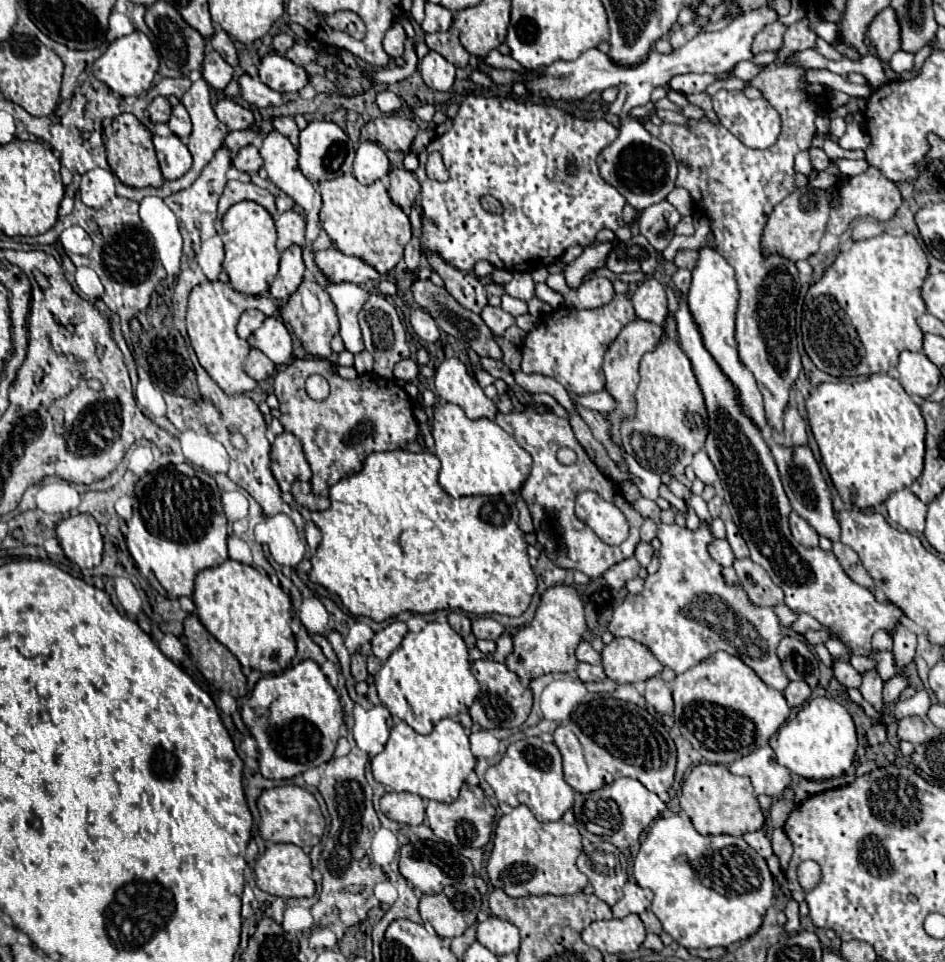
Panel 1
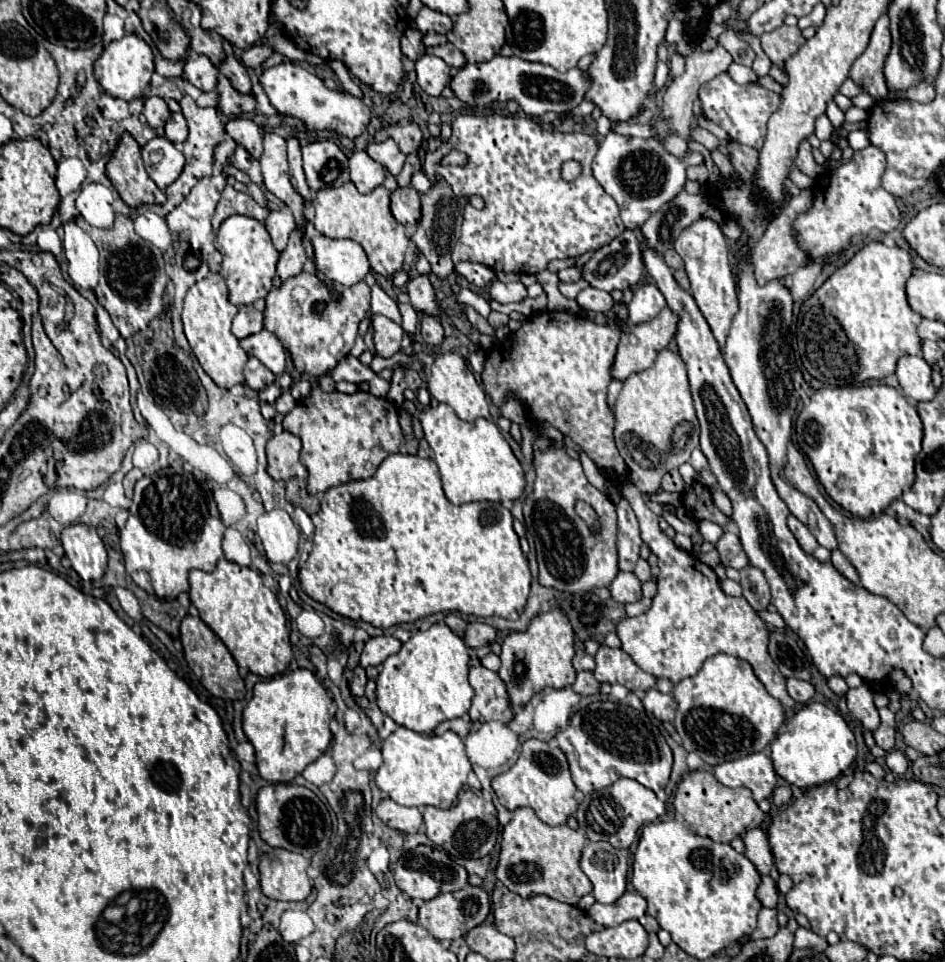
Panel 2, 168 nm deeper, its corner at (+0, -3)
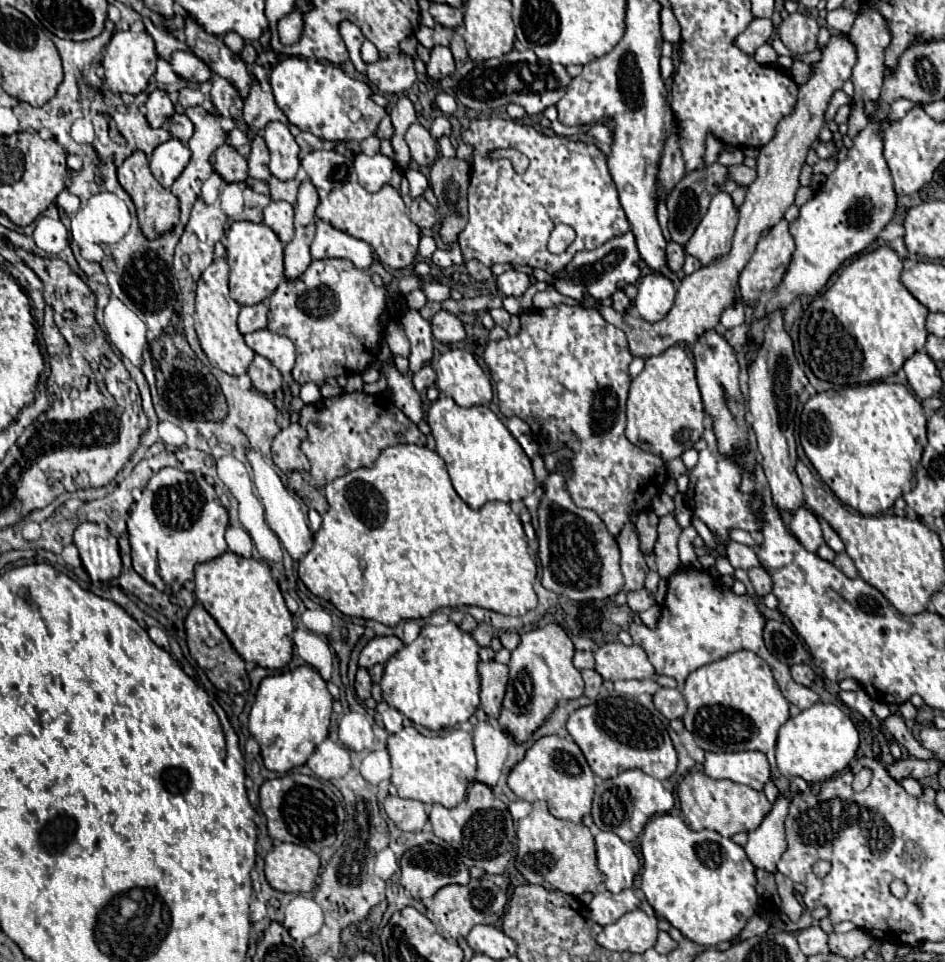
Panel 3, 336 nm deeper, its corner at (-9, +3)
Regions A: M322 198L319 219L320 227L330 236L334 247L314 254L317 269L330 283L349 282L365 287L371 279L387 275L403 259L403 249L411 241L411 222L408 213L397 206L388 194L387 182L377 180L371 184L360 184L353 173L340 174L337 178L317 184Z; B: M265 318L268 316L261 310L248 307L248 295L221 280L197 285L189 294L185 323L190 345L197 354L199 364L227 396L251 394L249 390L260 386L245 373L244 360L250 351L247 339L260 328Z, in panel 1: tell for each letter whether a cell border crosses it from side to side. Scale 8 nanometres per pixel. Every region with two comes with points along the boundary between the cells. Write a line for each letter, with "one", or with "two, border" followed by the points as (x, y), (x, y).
A: two, border (334, 247), (345, 254), (360, 257), (380, 277)
B: two, border (248, 308), (240, 315), (235, 327), (236, 333), (241, 338), (246, 339)

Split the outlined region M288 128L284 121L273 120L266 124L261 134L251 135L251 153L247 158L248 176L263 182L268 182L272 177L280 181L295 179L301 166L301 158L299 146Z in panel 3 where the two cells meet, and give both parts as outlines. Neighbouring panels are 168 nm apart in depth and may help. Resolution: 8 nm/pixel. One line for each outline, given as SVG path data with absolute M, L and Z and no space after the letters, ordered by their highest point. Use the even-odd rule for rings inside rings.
M273 120L262 130L270 152L269 171L280 181L295 179L301 166L299 146L288 128L284 121Z
M263 134L251 135L251 153L247 158L248 176L268 182L273 175L269 171L270 152Z

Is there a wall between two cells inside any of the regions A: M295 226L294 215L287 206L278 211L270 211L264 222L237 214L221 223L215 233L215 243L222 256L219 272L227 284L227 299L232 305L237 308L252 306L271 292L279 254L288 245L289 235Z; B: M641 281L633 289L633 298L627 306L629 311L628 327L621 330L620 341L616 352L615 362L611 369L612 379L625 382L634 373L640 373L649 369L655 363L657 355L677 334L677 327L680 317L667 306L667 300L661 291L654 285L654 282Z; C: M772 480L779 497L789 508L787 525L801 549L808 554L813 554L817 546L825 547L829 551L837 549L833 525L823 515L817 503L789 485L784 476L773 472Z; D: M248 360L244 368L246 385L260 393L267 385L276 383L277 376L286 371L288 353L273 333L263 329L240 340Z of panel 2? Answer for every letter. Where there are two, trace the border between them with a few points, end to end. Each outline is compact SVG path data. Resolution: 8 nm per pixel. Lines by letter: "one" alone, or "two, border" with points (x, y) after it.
A: two, border (264, 222), (264, 228), (270, 237), (270, 241), (279, 252)
B: two, border (666, 306), (650, 320), (628, 324)
C: two, border (790, 514), (795, 516), (810, 531), (818, 545)
D: two, border (248, 356), (251, 355), (258, 358), (276, 376)

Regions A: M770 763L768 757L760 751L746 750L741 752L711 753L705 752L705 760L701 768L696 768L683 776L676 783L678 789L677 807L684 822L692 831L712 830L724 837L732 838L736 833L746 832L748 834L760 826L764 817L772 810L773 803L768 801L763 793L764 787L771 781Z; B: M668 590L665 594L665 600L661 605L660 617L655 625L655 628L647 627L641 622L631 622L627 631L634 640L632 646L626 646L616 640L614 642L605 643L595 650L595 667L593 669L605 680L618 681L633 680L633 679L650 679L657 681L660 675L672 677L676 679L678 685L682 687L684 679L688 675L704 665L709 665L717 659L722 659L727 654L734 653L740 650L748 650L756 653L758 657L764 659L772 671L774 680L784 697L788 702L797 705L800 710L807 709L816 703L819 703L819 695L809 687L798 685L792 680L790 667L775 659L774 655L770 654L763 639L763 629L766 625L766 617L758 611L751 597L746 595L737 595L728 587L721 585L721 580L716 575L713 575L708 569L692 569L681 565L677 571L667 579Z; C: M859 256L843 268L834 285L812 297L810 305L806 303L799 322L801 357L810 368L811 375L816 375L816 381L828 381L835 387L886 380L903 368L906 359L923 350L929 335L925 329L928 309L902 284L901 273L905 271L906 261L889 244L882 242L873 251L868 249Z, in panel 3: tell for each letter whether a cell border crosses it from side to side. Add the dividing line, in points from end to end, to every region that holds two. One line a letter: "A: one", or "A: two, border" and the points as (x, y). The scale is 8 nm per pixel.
A: two, border (701, 767), (713, 778), (728, 778), (762, 791)
B: two, border (633, 645), (637, 644), (643, 650), (659, 675)
C: one

